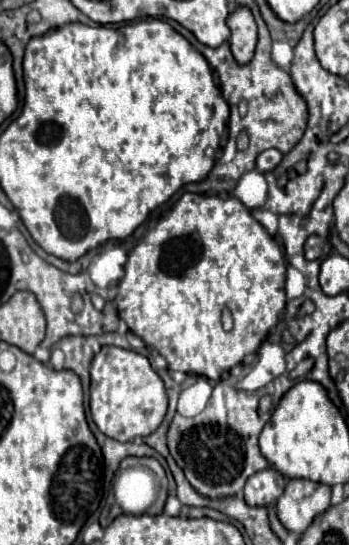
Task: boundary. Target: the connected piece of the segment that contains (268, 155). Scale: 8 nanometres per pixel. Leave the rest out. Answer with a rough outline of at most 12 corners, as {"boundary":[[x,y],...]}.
{"boundary":[[267,149],[257,157],[257,171],[269,173],[281,163],[279,149]]}

